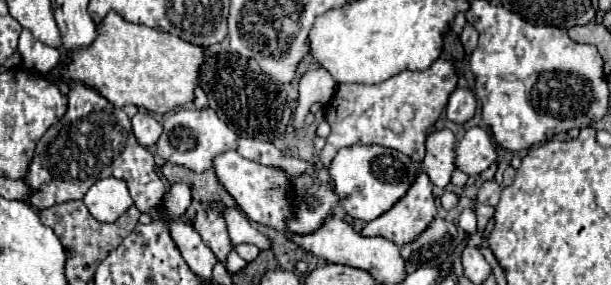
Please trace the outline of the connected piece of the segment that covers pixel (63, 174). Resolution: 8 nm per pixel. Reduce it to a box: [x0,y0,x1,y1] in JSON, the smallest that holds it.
[23,84,167,216]

